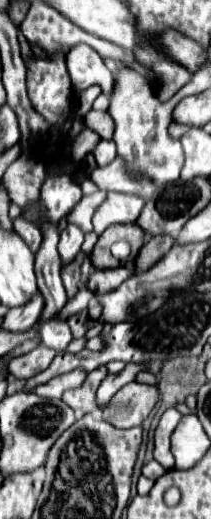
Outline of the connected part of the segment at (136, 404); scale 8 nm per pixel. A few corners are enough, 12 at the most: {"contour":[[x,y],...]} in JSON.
{"contour":[[129,383],[105,405],[117,429],[141,425],[159,401],[153,385]]}

